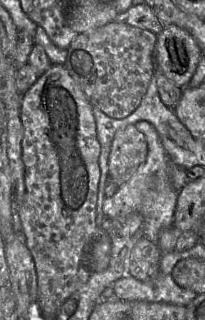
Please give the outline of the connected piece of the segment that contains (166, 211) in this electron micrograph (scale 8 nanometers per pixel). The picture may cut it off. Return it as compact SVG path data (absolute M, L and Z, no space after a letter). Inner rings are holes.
M143 120L134 125L146 137L148 144L146 161L128 182L119 187L113 196L105 198L103 213L111 219L125 219L131 213L140 213L143 217L144 237L157 244L160 232L173 225L179 192L171 183L169 158L155 127L150 122Z

